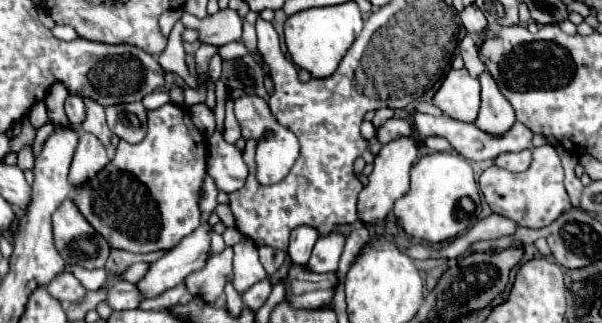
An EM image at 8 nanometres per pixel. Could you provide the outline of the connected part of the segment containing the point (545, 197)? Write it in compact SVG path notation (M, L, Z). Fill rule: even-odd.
M551 145L535 147L529 169L525 169L521 173L509 173L509 171L505 173L501 167L491 165L489 169L485 169L481 173L479 189L493 213L509 217L519 227L529 227L529 229L547 227L573 207L571 199L565 191L565 185L563 185L561 161Z

